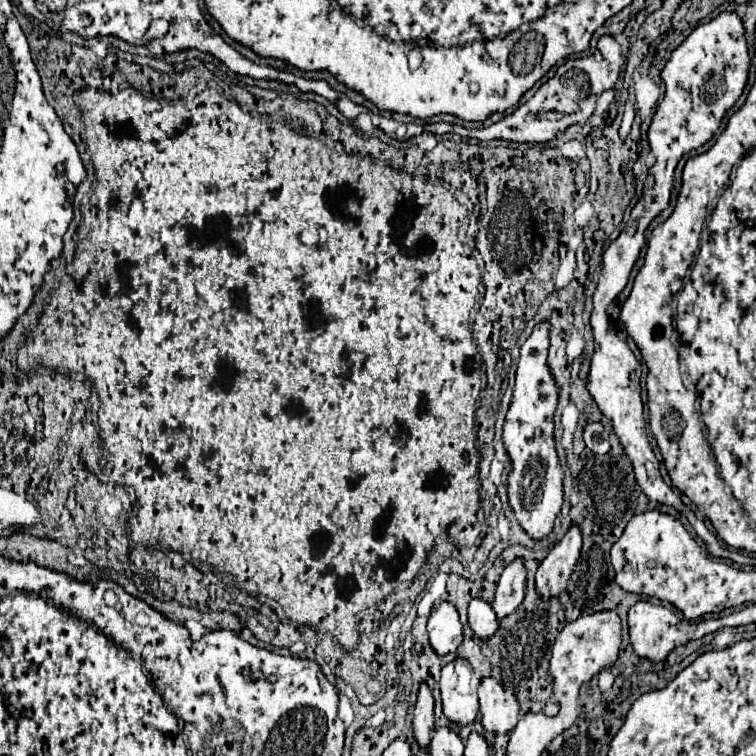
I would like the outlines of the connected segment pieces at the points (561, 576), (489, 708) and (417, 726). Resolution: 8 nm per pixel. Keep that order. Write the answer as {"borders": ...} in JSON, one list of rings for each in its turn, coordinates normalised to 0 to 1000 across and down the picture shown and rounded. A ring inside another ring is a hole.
{"borders":[[[[755,694],[745,708],[745,713],[713,745],[708,761],[713,787],[734,790],[747,779],[753,761],[766,739],[766,729],[769,729],[769,700],[763,694]]],[[[636,898],[634,909],[636,956],[649,970],[673,970],[687,954],[687,925],[657,898]]],[[[560,901],[554,909],[549,940],[546,940],[546,967],[549,967],[549,978],[554,980],[554,988],[567,988],[570,967],[573,967],[573,933],[575,933],[575,925],[573,925],[570,909]]]]}

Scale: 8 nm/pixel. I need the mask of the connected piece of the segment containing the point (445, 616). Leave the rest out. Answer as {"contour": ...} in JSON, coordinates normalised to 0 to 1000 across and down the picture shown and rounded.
{"contour":[[[589,795],[570,808],[565,824],[565,840],[578,866],[604,861],[604,856],[612,851],[612,827],[607,821],[607,811],[599,798]]]}

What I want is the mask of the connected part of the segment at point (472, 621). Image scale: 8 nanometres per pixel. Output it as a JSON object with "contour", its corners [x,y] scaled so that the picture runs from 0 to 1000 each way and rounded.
{"contour":[[[628,790],[620,798],[620,827],[631,843],[649,843],[660,832],[660,819],[647,795]]]}

